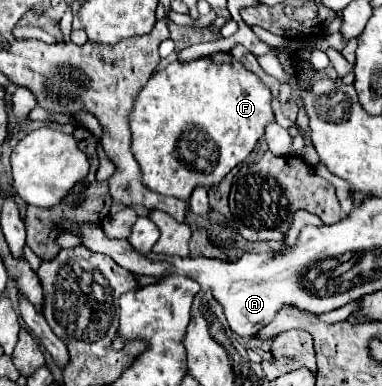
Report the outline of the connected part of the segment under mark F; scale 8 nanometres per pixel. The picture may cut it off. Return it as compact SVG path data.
M215 53L189 63L173 61L149 79L131 111L133 153L143 169L143 183L161 195L179 199L189 199L195 187L211 189L219 185L235 165L249 157L265 127L273 121L269 87L229 53Z

